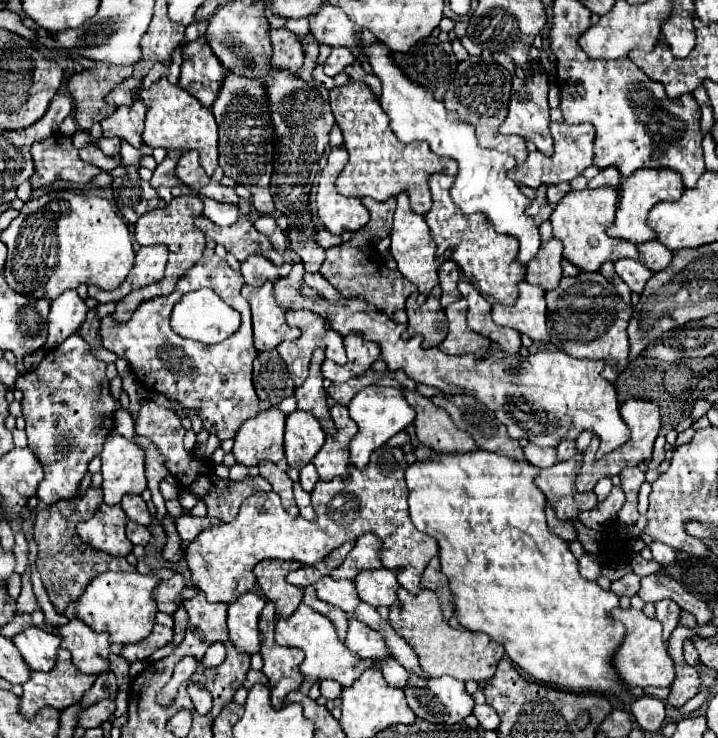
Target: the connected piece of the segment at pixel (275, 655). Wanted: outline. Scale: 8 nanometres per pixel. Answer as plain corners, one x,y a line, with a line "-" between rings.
264,610
260,614
260,642
260,654
264,658
262,672
270,684
272,708
280,710
284,706
288,692
298,690
304,680
298,670
302,662
302,650
274,644
274,622
264,622

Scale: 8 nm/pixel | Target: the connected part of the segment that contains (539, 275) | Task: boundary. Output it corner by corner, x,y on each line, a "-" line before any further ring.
552,238
546,244
542,244
538,254
526,264
528,266
526,280
544,290
554,290
562,278
560,262
562,262
562,242

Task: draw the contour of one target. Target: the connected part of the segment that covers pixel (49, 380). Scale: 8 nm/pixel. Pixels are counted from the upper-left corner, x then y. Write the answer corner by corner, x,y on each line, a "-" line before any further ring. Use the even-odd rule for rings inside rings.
74,334
64,340
58,348
50,350
36,370
20,374
16,388
24,392
22,410
26,420
26,434
28,434
28,448
36,454
40,464
44,466
44,480
38,484
38,498
52,506
58,500
68,500
78,494
80,480
88,470
88,462
102,452
102,444
110,430
114,428
114,412
116,402
110,396
110,382
106,378
106,364
96,360
88,342

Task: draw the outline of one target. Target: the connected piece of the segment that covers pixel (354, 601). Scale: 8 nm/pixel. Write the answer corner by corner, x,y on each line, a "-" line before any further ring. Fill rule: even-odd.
330,576
320,578
316,584
316,594
322,602
328,602
344,612
354,612
354,608
358,606
358,596
354,592
354,584
350,580
334,580

